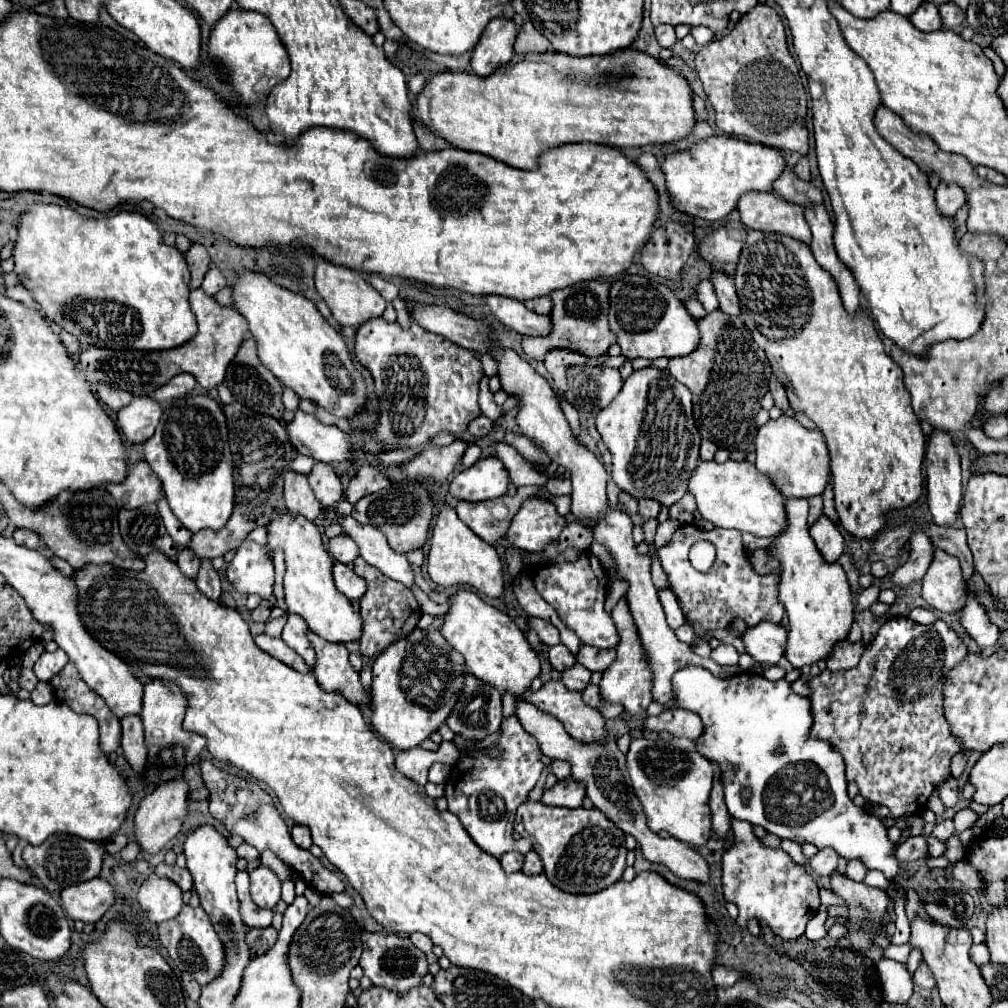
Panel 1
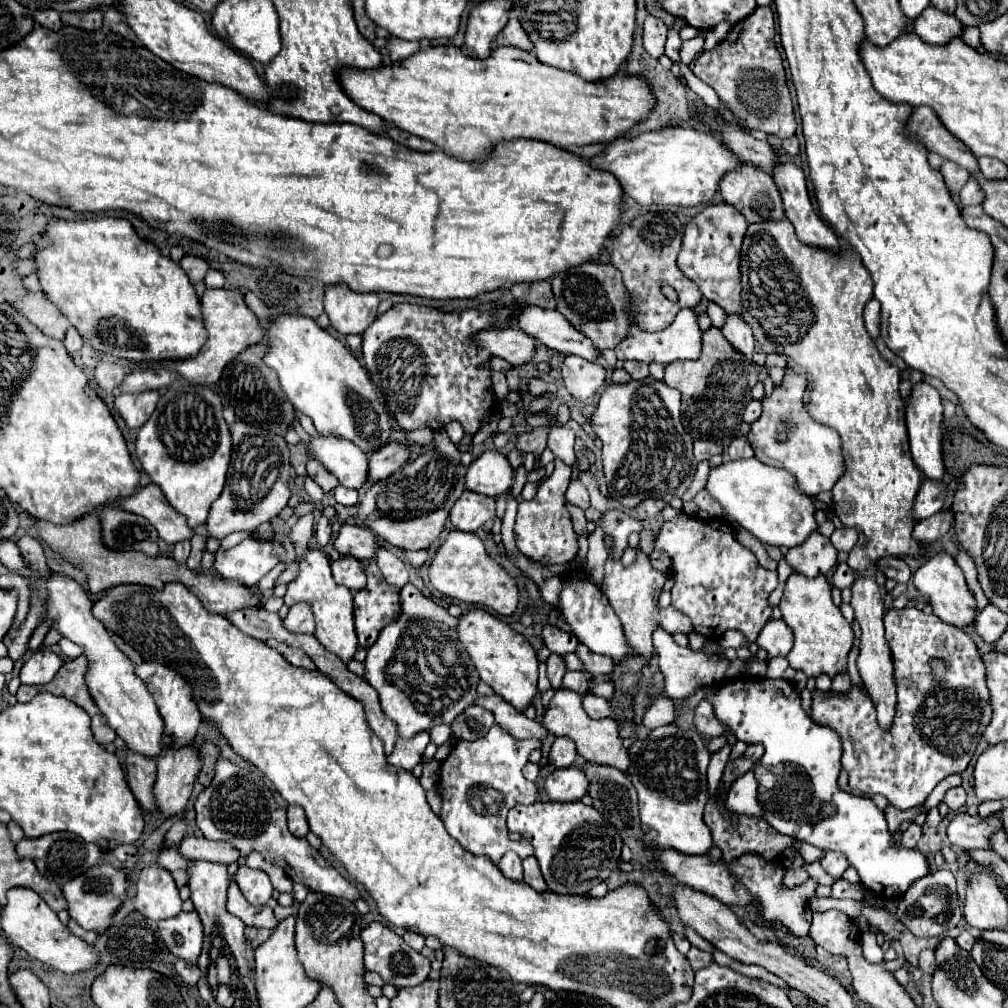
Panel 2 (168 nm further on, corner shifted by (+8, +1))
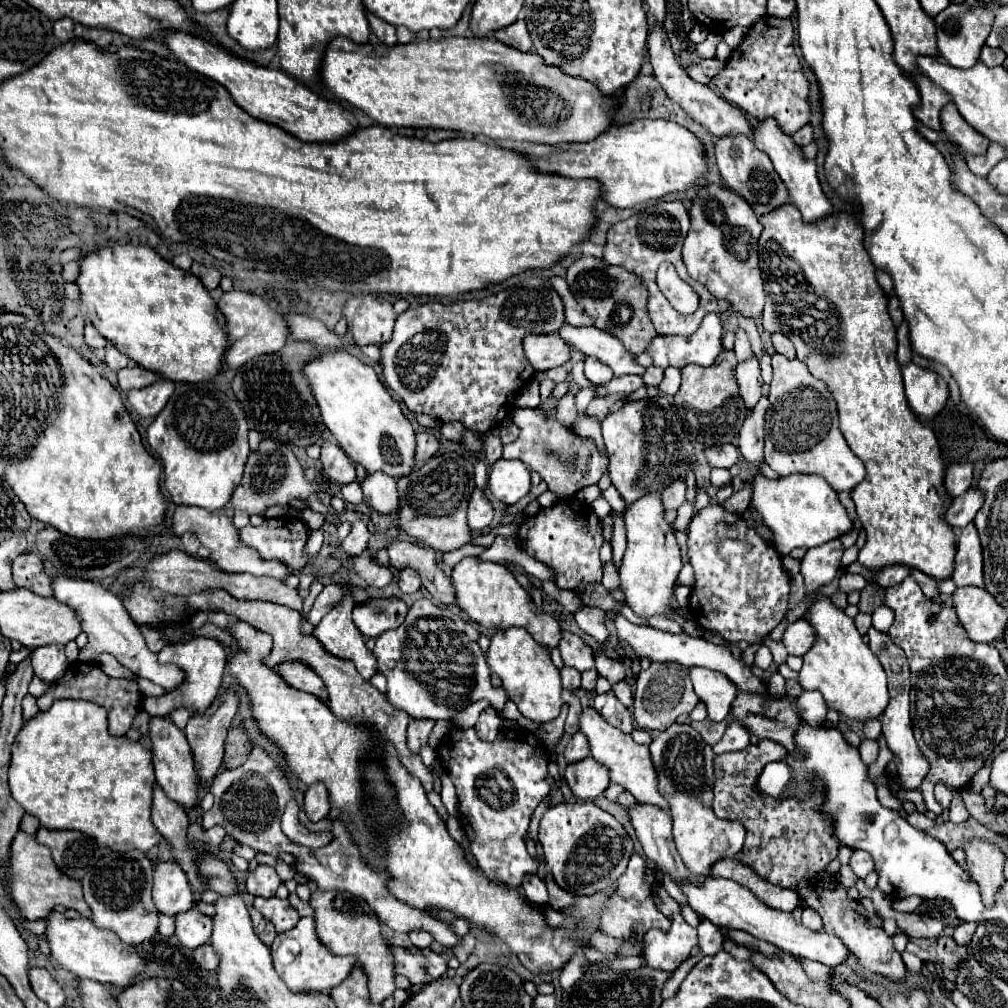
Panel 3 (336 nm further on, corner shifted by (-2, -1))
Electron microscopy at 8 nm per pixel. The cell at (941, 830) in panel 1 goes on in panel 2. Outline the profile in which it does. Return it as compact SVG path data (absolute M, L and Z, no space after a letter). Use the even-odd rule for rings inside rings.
M956 813L948 823L948 841L962 849L988 849L988 837L992 831L1000 829L1002 821L996 817L980 817L968 813Z

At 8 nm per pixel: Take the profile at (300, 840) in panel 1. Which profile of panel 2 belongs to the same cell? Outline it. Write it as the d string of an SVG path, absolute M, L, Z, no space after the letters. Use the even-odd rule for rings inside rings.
M288 807L288 829L296 837L306 837L308 823L306 823L306 815L304 815L302 809Z

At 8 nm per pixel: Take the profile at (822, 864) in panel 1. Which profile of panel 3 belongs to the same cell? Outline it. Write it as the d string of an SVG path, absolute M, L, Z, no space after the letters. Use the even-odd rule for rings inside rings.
M854 851L852 859L850 859L850 867L854 869L854 873L864 879L868 873L874 871L874 861L872 861L872 855L866 853L866 851Z

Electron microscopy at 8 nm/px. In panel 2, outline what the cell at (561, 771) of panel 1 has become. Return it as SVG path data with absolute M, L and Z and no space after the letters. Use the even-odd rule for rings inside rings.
M556 737L556 741L552 743L550 749L550 765L562 769L562 767L570 767L576 761L576 747L570 739L566 737Z

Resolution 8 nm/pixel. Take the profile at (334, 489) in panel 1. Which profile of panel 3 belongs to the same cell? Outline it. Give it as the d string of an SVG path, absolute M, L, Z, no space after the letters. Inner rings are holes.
M326 441L322 445L322 473L334 481L334 483L352 483L356 479L356 467L350 463L348 455L342 451L342 447L334 441Z

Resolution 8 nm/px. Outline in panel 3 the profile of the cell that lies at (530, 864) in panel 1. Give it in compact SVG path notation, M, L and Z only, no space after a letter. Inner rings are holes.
M546 875L546 887L548 887L548 893L550 893L550 907L552 909L562 913L562 911L566 911L566 909L570 909L574 905L574 895L560 889L556 885L556 881L552 881L550 875Z

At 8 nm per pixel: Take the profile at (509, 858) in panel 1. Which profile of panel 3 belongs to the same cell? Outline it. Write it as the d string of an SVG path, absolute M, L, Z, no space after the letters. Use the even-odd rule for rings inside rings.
M536 875L526 877L522 889L524 889L524 895L528 897L528 901L538 903L542 907L548 907L548 889L546 889L546 885L544 885L542 879L538 879Z

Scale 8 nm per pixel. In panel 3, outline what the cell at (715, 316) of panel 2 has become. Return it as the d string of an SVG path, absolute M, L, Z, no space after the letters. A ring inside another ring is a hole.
M738 327L738 331L736 331L736 347L734 347L734 353L736 353L736 359L738 359L740 363L742 363L742 361L748 361L748 359L754 355L754 351L752 351L752 347L750 347L750 341L748 341L744 329L740 329L740 327Z

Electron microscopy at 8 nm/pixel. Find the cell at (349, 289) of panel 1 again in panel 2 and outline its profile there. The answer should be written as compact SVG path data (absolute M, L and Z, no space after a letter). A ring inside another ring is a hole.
M344 283L324 287L324 311L330 317L330 325L344 335L362 333L376 319L378 303L380 303L380 299L376 293L356 293Z

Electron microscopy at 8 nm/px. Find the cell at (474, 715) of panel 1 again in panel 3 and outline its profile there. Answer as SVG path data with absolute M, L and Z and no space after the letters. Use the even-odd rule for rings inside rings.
M488 707L480 713L478 721L476 721L476 733L482 741L494 741L496 735L500 733L500 727L502 727L502 719L498 717L496 709L494 707Z

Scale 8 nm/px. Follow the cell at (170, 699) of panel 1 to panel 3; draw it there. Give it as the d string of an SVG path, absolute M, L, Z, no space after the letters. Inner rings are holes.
M190 637L190 639L182 639L178 645L166 645L160 653L158 653L160 663L176 663L180 669L184 669L186 673L186 683L180 685L180 689L170 691L162 697L148 697L144 699L144 711L156 711L156 715L166 715L172 713L174 707L186 707L188 711L196 713L196 711L204 711L214 697L220 691L220 683L222 683L222 675L224 675L224 667L226 667L226 649L216 641L216 639L208 639L208 637Z

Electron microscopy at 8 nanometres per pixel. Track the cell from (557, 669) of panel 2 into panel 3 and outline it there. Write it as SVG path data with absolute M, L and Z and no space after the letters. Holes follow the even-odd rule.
M564 667L562 671L562 685L568 691L578 691L580 689L580 671L572 669L572 667Z

